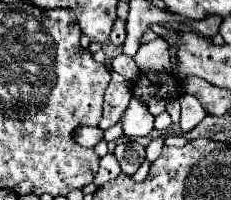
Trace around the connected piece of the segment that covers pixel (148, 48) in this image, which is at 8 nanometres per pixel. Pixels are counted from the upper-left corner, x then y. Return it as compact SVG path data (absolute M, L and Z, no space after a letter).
M155 38L153 42L141 44L139 52L133 56L135 64L139 70L159 70L159 72L171 72L171 62L169 62L169 48L167 42L161 38Z

